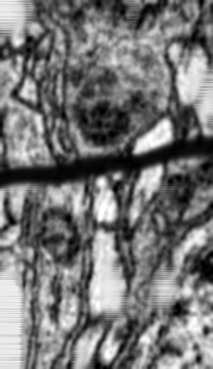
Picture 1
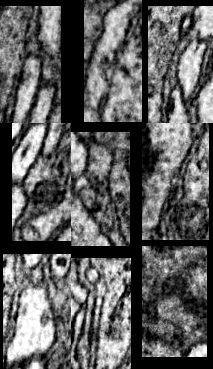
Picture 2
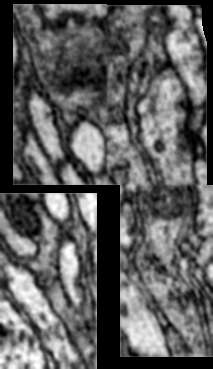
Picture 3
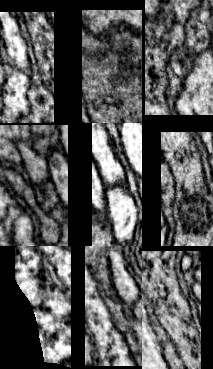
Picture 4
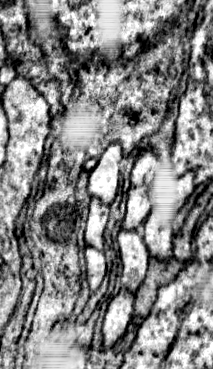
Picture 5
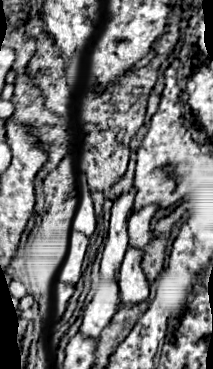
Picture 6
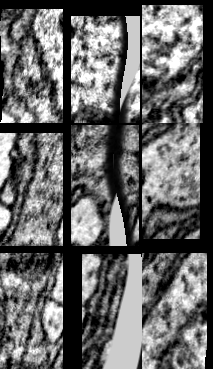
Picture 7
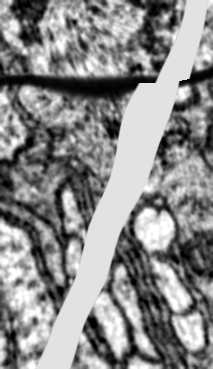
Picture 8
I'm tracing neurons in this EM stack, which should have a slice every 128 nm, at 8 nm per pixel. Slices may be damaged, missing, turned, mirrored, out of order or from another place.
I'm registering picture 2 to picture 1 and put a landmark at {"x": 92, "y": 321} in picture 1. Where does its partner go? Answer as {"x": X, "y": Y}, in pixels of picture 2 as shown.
{"x": 29, "y": 328}

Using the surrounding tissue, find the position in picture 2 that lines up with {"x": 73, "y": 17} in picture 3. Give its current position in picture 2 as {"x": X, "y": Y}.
{"x": 191, "y": 251}

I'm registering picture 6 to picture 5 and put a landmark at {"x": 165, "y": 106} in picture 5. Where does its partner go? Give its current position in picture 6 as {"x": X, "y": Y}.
{"x": 136, "y": 120}

